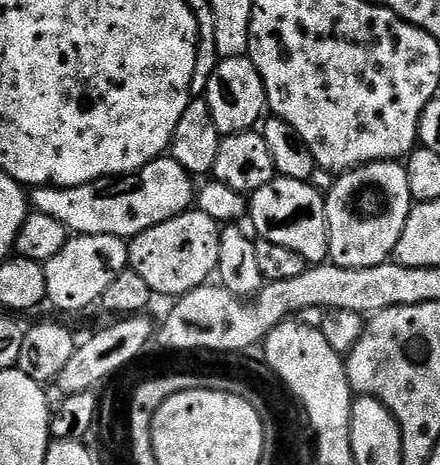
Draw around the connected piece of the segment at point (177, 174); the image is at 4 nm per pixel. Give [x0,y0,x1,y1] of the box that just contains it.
[30,157,197,241]

